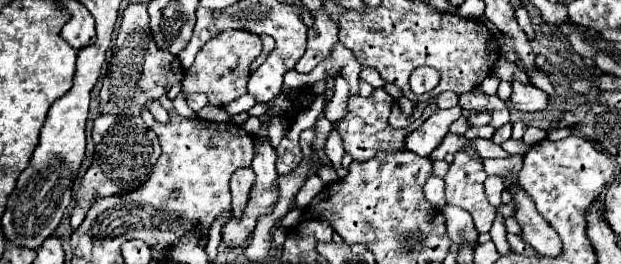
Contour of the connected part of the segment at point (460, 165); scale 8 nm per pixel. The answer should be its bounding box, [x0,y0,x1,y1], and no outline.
[444,145,496,233]

